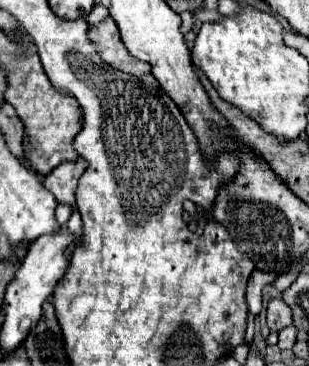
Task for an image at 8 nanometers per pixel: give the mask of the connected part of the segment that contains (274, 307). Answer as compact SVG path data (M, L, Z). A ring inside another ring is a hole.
M275 297L269 301L267 325L271 331L281 331L283 327L287 327L287 323L291 323L291 319L293 319L293 311L287 307L287 303L283 303L283 299Z

